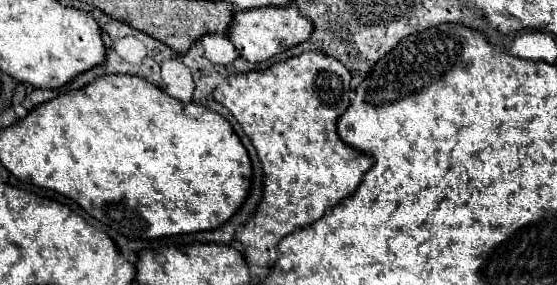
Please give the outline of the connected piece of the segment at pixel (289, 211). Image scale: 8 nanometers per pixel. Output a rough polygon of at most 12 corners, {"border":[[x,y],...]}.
{"border":[[313,51],[213,91],[251,137],[249,265],[351,195],[371,155],[337,119],[349,69]]}

